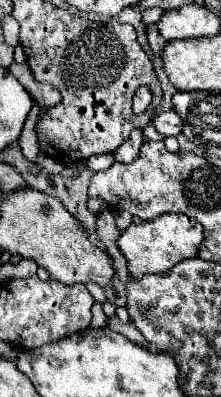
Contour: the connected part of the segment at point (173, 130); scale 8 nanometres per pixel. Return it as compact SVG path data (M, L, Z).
M166 111L154 119L154 127L162 137L178 137L182 133L182 119L176 111Z

